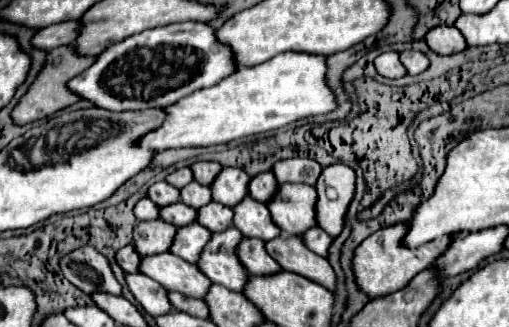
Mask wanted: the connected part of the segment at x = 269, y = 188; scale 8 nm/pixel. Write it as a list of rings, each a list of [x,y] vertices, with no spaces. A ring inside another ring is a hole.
[[[262,172],[262,174],[256,174],[250,184],[248,184],[248,190],[250,190],[250,196],[256,198],[258,202],[268,202],[270,196],[274,196],[276,192],[276,186],[278,182],[274,180],[274,174],[272,172]]]

